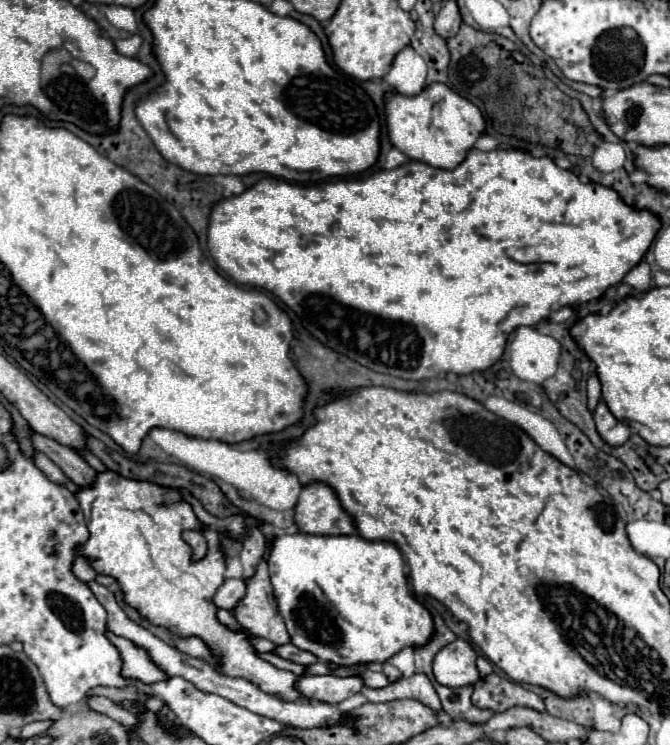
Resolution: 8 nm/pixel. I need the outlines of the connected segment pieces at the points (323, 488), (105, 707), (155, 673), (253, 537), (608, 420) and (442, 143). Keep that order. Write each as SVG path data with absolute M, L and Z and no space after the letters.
M314 482L302 488L294 522L306 534L354 534L352 518L342 510L330 486Z
M90 696L90 698L86 698L86 704L88 704L90 710L96 710L96 712L100 712L100 714L106 714L106 716L110 716L112 720L124 724L124 726L134 726L134 728L136 728L136 726L140 724L134 714L118 708L112 700L108 700L108 698L104 698L104 696Z
M106 632L108 640L120 650L122 654L122 676L124 678L136 678L142 680L146 684L158 682L158 680L166 680L168 676L150 660L148 652L134 646L130 640L114 636L112 632Z
M256 526L250 528L250 532L248 532L246 540L244 540L242 552L240 552L240 562L244 566L242 580L250 580L254 576L256 566L258 566L258 562L264 556L264 548L266 548L266 538L260 532L260 528L256 528Z
M604 402L598 404L598 408L594 412L594 422L596 422L598 434L610 446L622 446L630 436L630 428L624 422L616 420Z
M440 82L426 86L418 96L386 92L384 110L392 146L410 160L422 160L434 168L456 168L466 158L466 152L474 142L484 134L484 118L480 116L480 110Z

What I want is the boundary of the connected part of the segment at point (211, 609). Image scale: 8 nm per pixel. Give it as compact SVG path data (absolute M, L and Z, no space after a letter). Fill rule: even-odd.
M106 470L106 472L96 474L96 480L92 486L80 488L76 492L76 500L84 512L86 526L90 532L90 538L84 544L80 544L76 548L76 552L98 574L112 576L118 582L126 604L136 608L140 612L140 616L146 618L148 622L152 622L154 626L162 626L178 638L196 636L200 640L204 640L204 644L210 648L210 652L214 652L214 658L218 658L218 662L214 664L216 672L226 674L226 676L246 678L248 682L256 684L262 692L274 694L274 696L288 700L288 702L304 700L304 696L296 688L296 680L298 680L296 674L292 674L288 670L280 670L280 668L272 666L270 662L258 658L258 652L252 646L250 636L244 630L230 630L228 626L220 624L220 620L216 616L218 606L212 602L216 590L224 584L224 570L226 570L226 558L224 558L224 552L220 550L218 532L204 526L196 518L192 506L182 500L182 492L178 488L166 488L166 486L160 486L154 482L132 480L132 478L126 478L118 472ZM186 528L200 530L208 542L208 552L198 562L192 560L192 548L180 536L182 530L186 530Z

